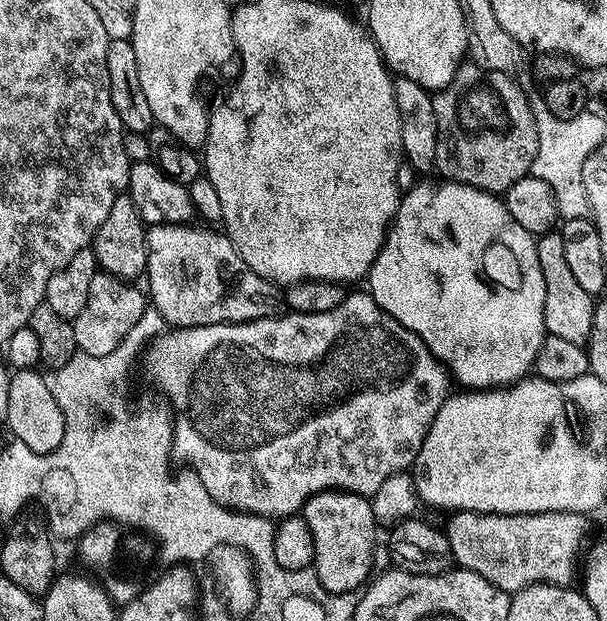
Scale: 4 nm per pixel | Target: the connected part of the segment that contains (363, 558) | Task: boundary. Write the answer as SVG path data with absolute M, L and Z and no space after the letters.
M340 491L316 493L305 505L303 520L311 531L311 539L315 539L315 559L311 569L323 588L334 595L360 590L374 572L373 540L379 532L370 498Z

